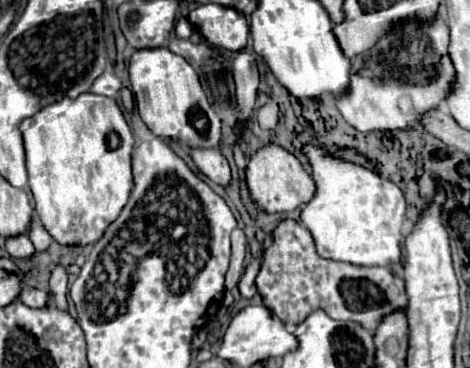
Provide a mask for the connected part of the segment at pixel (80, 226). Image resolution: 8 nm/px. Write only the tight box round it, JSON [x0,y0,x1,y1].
[19,93,133,247]

